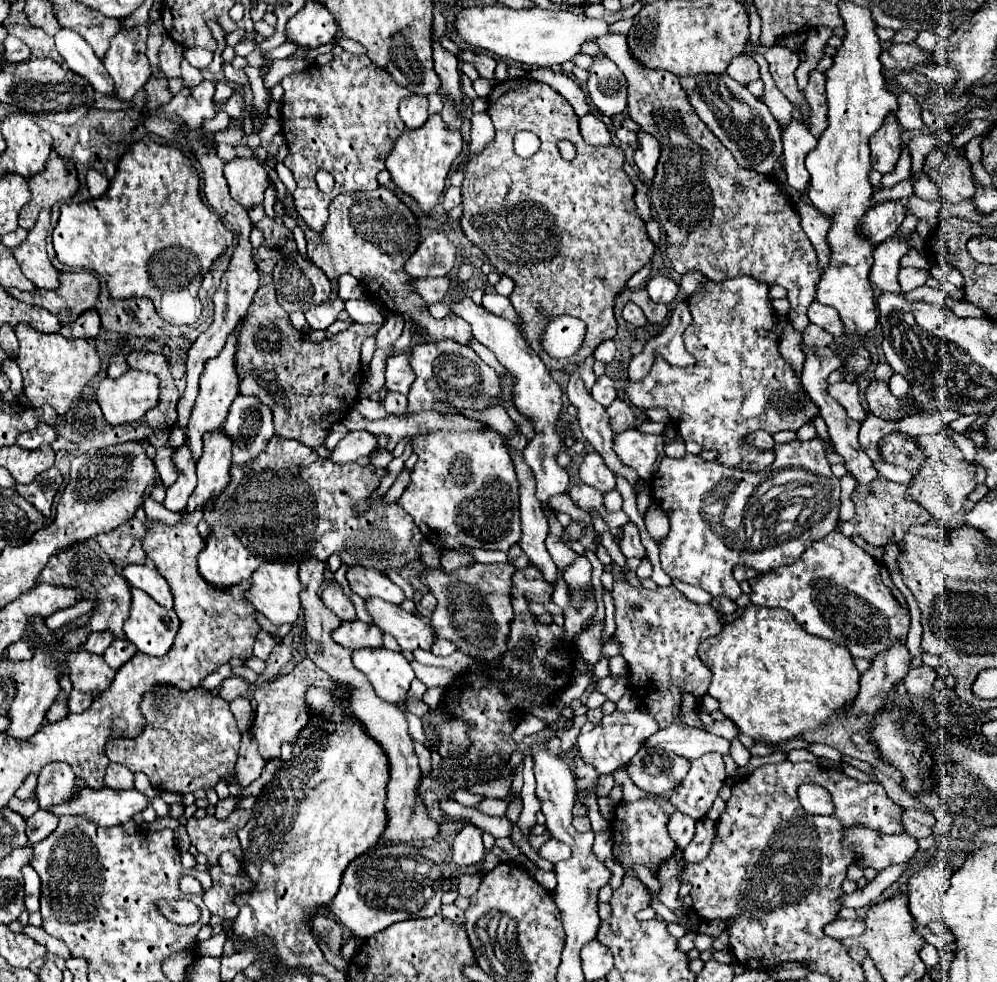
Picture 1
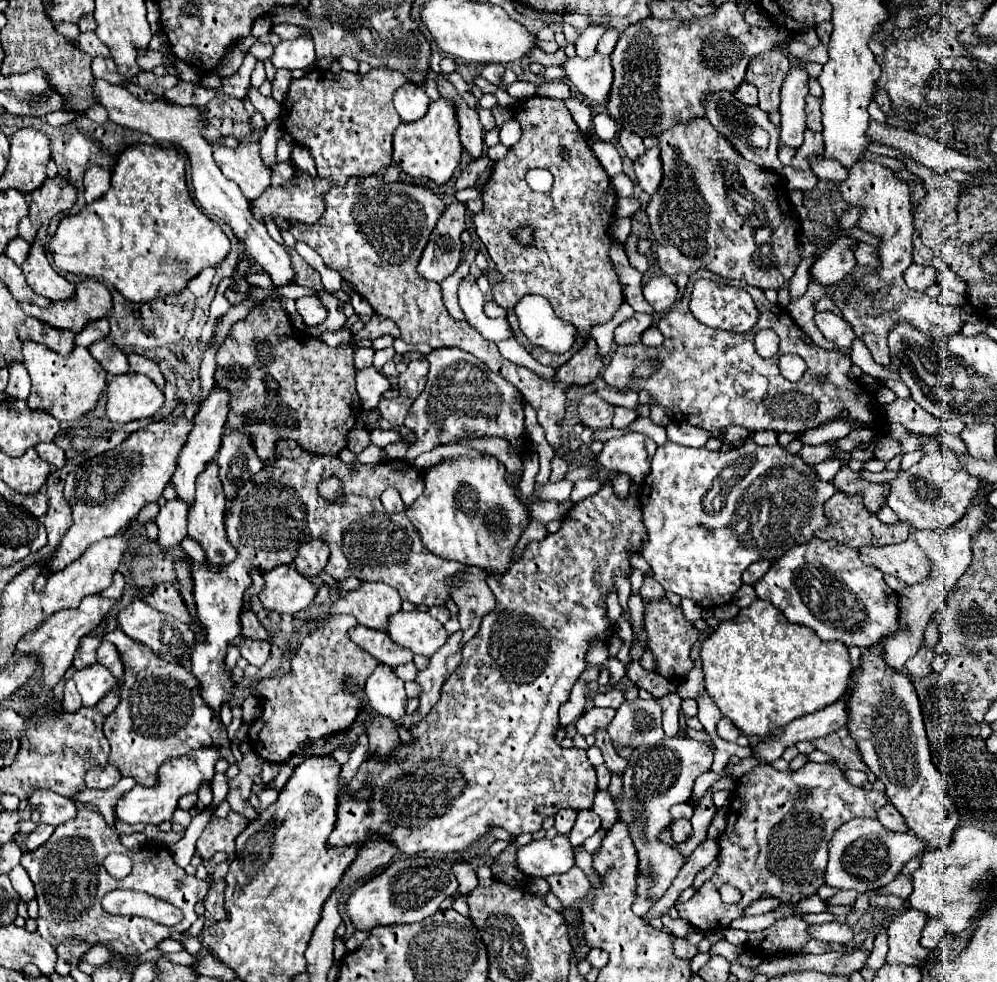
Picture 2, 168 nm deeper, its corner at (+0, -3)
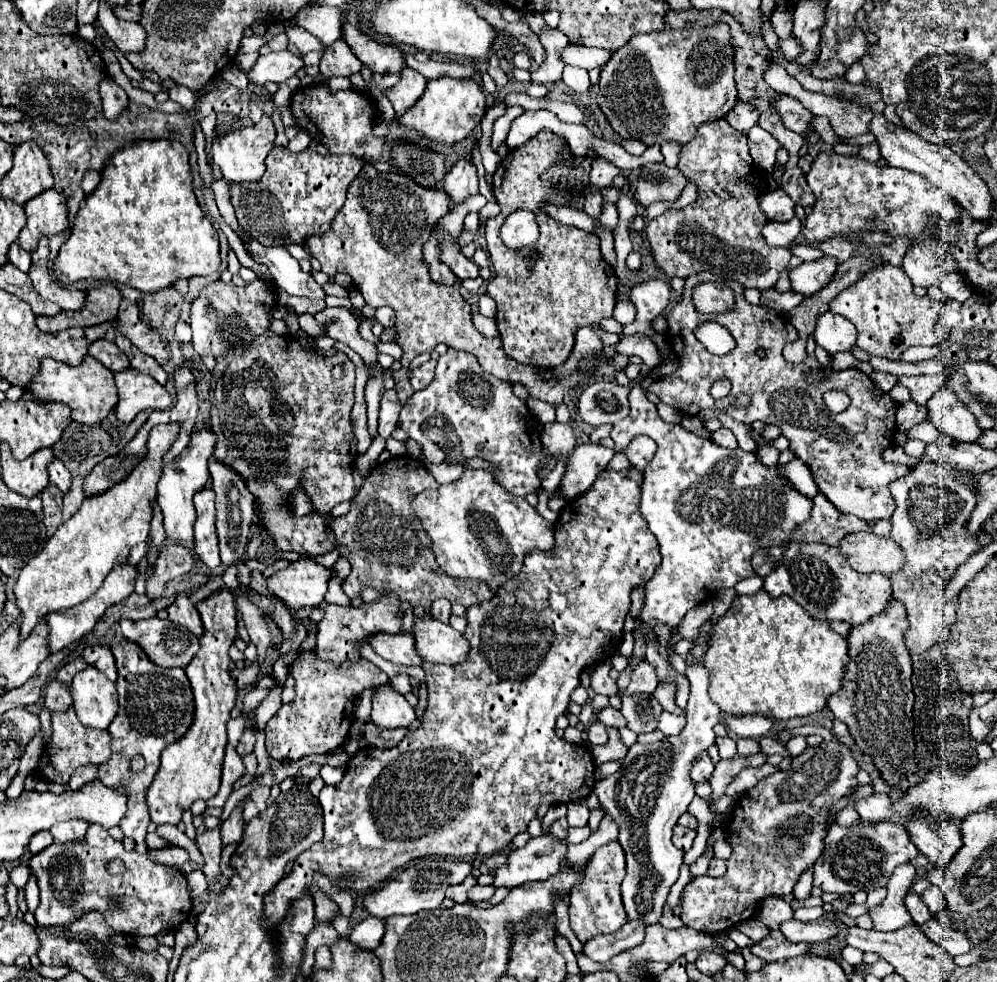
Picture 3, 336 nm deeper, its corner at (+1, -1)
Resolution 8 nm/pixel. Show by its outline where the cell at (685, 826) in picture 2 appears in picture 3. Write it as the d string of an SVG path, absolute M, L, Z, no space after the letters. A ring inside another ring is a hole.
M675 826L673 836L671 836L671 842L673 842L679 850L689 850L691 844L693 844L693 838L695 838L695 832L693 832L693 830L683 828L683 826Z

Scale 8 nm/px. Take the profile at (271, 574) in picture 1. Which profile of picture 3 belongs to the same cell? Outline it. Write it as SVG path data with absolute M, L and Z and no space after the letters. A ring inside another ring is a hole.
M311 558L291 562L285 570L267 578L271 594L283 600L289 608L319 606L327 592L327 582L335 576L333 568L325 568Z

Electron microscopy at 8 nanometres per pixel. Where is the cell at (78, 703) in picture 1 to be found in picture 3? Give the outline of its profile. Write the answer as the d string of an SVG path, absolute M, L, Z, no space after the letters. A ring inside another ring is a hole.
M53 680L45 690L45 708L49 712L67 712L71 704L73 704L71 692L63 684Z

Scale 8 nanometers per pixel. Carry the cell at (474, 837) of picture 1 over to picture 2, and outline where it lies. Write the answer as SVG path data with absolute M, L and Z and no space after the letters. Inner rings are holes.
M460 862L460 864L454 864L452 866L452 872L456 876L456 880L460 882L460 888L458 888L458 894L468 894L470 890L474 890L478 886L478 878L476 878L476 872L470 864L466 862Z

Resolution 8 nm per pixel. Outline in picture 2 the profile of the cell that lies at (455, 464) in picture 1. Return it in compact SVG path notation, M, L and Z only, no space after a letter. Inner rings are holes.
M458 456L428 468L424 472L424 486L426 486L424 494L406 510L406 516L418 528L424 546L446 560L486 568L494 576L506 572L510 568L508 562L512 550L530 522L530 514L528 508L516 498L514 488L506 482L504 474L506 474L504 464L494 456L478 456L478 458Z

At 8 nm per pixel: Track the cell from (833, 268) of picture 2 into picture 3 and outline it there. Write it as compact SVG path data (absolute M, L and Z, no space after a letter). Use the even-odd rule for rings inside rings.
M819 258L815 262L803 262L801 266L793 268L789 272L789 280L791 280L791 292L801 294L801 296L813 296L815 292L819 292L821 288L825 288L835 270L837 270L837 260L835 258Z

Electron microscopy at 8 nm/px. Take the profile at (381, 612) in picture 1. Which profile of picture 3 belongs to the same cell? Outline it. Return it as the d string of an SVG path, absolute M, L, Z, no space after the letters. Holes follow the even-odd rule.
M431 616L415 620L415 642L421 658L425 658L427 662L441 664L465 662L471 648L461 632Z

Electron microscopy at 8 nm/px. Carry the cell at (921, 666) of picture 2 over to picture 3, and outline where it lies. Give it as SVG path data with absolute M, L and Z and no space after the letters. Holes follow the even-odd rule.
M919 462L905 478L891 482L889 488L897 502L897 508L891 516L891 538L903 550L905 564L899 568L899 572L885 576L891 580L893 598L907 606L909 630L905 634L905 642L915 656L931 648L937 640L943 604L947 602L945 588L955 570L981 550L977 536L965 528L977 498L967 484L961 484L953 476L951 468L939 466L935 462Z

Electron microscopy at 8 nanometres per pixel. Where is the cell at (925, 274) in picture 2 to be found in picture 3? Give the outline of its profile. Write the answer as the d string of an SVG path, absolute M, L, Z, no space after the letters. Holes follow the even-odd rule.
M819 152L805 180L817 202L805 220L803 234L811 244L849 232L885 232L893 238L907 238L909 248L903 258L903 270L915 286L939 284L943 276L945 254L955 244L957 224L961 222L959 206L943 194L923 174L881 166L861 156L837 152Z

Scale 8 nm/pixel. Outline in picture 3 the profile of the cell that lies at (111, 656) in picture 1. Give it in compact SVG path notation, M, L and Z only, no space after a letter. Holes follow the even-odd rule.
M91 644L91 646L85 646L83 652L81 652L81 658L83 658L89 666L95 666L97 670L101 670L111 682L117 680L115 658L113 658L109 646L105 646L105 644Z

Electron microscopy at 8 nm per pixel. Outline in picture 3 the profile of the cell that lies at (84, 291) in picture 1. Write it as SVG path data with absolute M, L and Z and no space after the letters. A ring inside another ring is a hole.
M103 284L101 288L87 290L85 308L79 312L61 312L57 316L37 316L37 326L41 332L53 334L73 326L95 326L117 318L121 304L121 292L113 284Z

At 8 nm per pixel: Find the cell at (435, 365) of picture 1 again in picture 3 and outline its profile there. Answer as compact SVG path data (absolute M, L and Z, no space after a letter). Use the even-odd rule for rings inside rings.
M449 348L447 354L439 358L433 382L423 392L415 392L409 398L409 402L403 404L399 422L401 422L399 430L395 430L391 436L395 440L405 440L405 438L417 440L421 444L423 464L445 462L445 464L463 466L471 458L483 458L493 466L491 474L495 482L499 482L513 496L537 494L541 486L541 478L539 478L541 462L551 454L547 454L543 448L539 436L539 422L531 416L527 404L513 394L513 384L483 372L477 358L469 352Z

